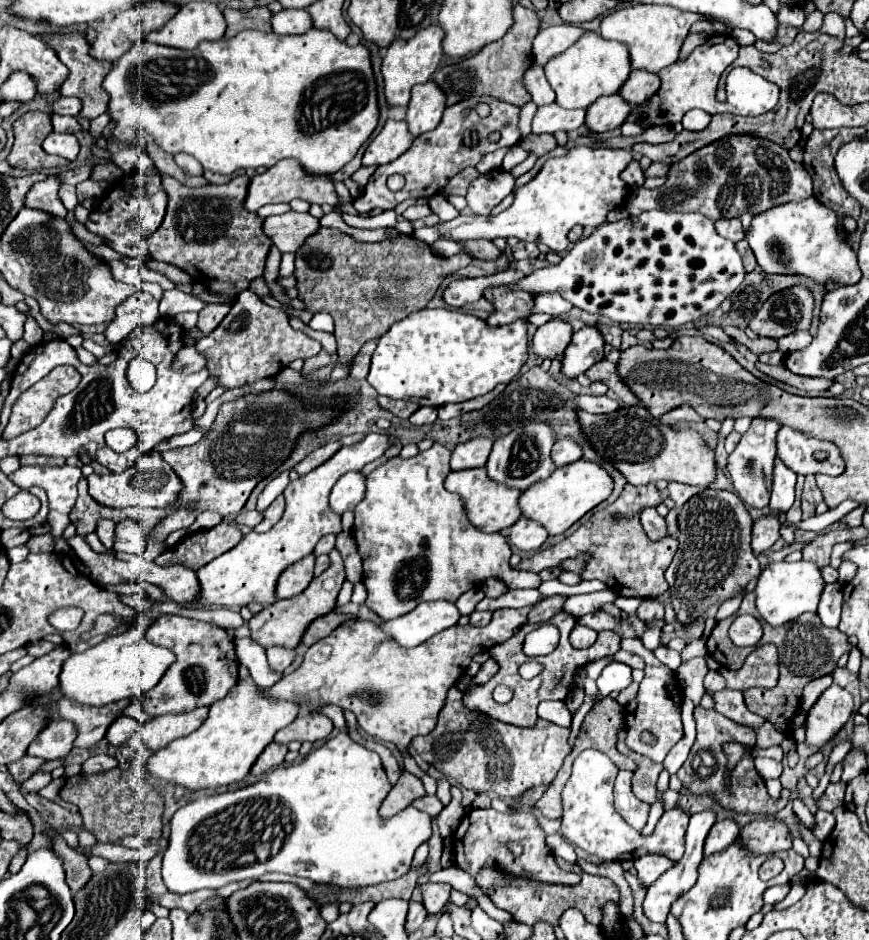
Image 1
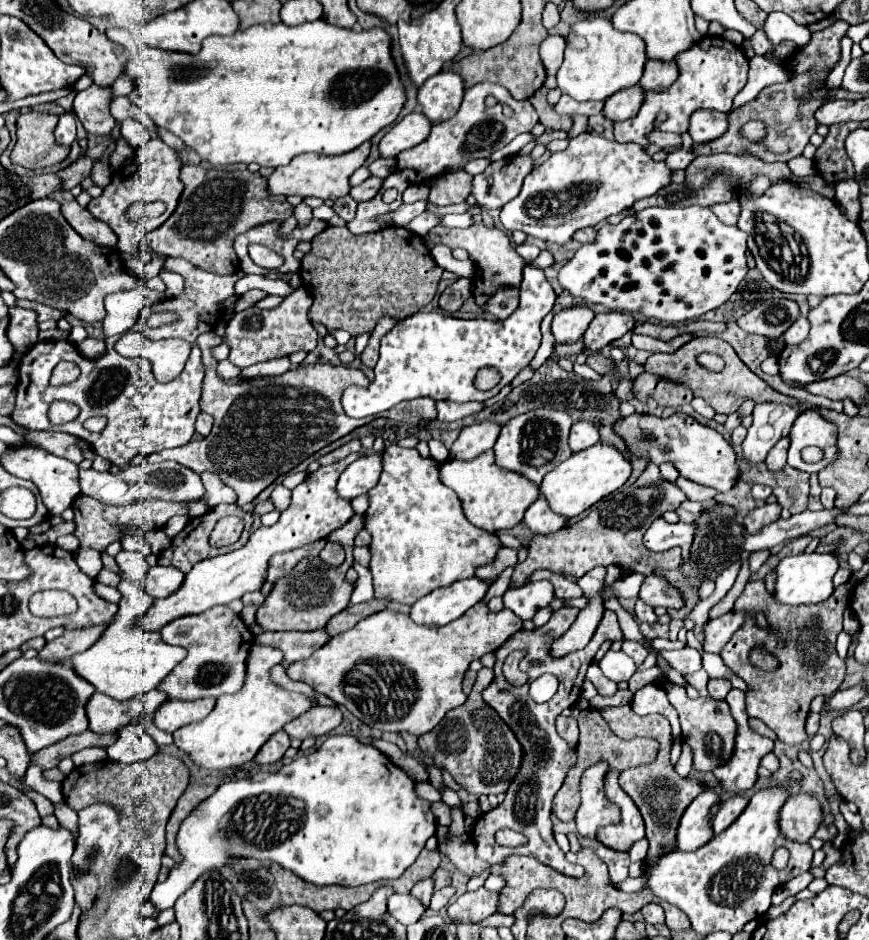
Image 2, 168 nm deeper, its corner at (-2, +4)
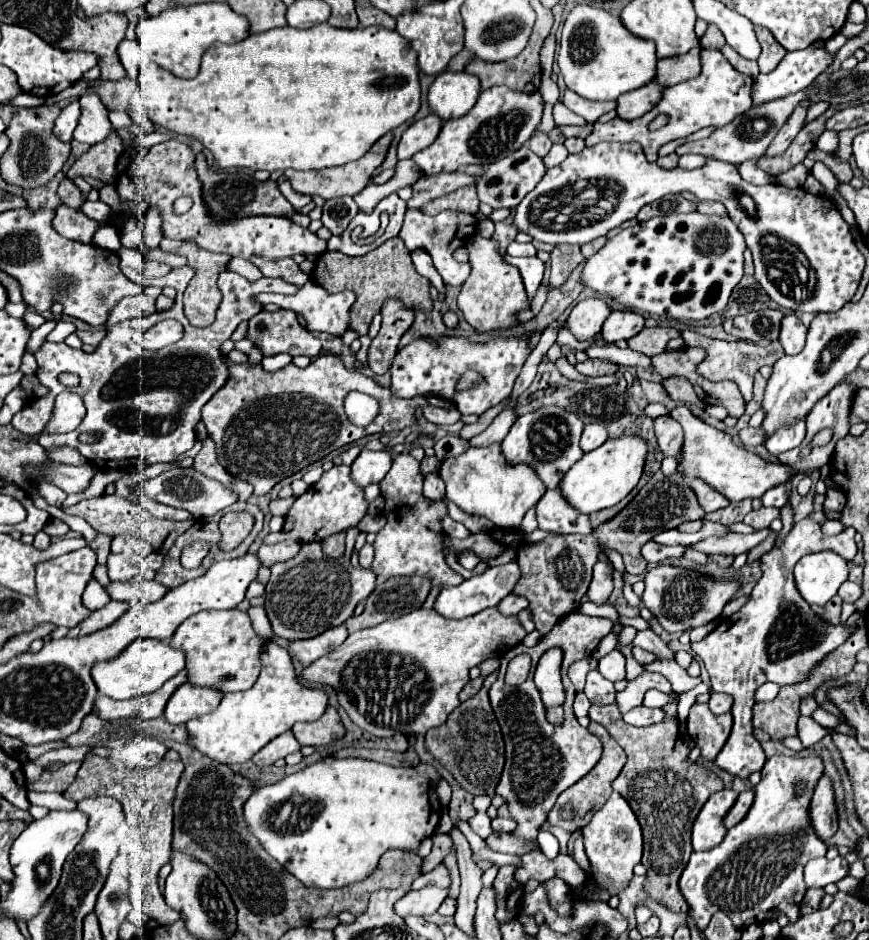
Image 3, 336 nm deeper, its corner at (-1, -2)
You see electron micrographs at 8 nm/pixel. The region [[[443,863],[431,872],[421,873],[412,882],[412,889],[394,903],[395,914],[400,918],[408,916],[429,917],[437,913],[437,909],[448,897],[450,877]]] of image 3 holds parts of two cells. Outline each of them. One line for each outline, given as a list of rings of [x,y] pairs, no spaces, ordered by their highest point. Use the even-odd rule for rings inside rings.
[[[441,863],[435,870],[421,873],[421,876],[412,882],[412,889],[421,890],[422,888],[426,888],[426,886],[436,886],[441,889],[448,889],[450,884],[449,876],[447,868]]]
[[[426,886],[421,890],[411,889],[394,903],[394,911],[403,919],[407,919],[408,916],[429,917],[437,913],[443,899],[447,897],[448,889],[436,886]]]

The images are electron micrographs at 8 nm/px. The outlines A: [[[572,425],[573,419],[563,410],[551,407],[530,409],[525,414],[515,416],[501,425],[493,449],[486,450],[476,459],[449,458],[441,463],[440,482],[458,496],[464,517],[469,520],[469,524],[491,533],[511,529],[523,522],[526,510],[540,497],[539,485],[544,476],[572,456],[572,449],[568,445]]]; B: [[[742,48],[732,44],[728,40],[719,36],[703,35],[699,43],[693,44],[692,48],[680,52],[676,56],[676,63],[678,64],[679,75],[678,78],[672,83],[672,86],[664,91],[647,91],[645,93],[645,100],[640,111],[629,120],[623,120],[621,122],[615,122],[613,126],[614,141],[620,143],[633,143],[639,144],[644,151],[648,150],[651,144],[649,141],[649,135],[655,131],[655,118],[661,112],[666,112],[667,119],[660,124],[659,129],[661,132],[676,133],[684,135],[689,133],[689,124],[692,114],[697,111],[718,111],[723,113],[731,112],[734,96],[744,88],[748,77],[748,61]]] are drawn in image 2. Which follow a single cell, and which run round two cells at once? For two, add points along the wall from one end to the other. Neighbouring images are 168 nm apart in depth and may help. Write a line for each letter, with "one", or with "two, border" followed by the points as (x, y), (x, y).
A: two, border (493, 449), (495, 461), (501, 467), (517, 471), (538, 485)
B: one

